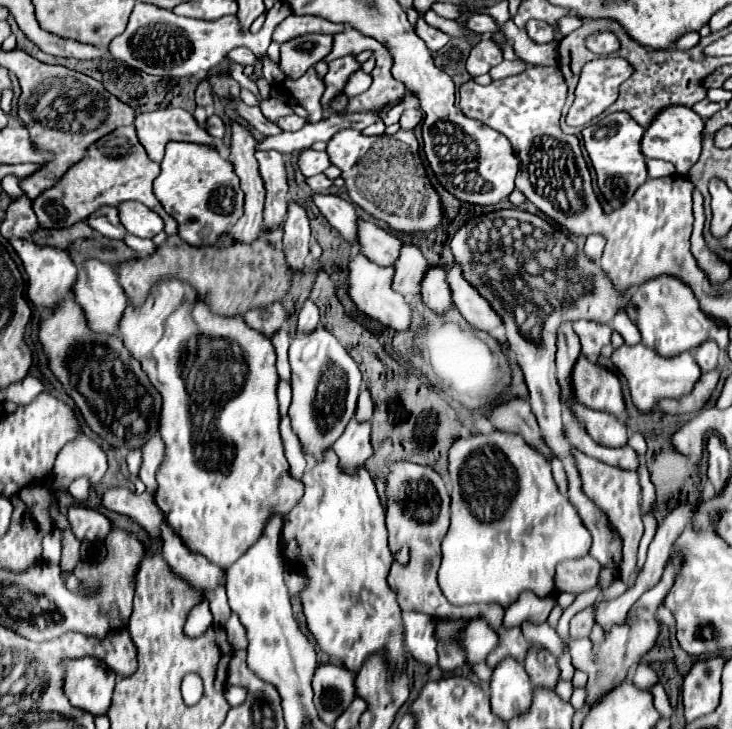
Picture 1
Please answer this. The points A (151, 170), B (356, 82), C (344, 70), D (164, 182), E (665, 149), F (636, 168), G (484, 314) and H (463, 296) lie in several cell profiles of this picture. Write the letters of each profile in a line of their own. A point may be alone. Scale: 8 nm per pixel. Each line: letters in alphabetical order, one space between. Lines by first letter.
A
B
C
D
E
F
G H

